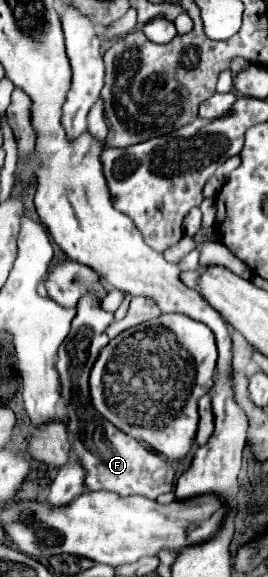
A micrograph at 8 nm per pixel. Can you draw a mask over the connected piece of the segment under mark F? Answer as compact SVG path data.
M84 295L78 303L78 315L72 321L72 329L58 349L58 375L62 383L62 399L66 403L68 431L72 439L72 451L82 461L86 469L86 487L90 491L114 491L118 495L142 495L146 499L156 499L174 487L174 469L158 453L148 451L136 439L124 435L110 421L96 413L90 401L88 375L100 353L108 343L106 327L112 323L112 313L100 309L100 301L94 295Z

